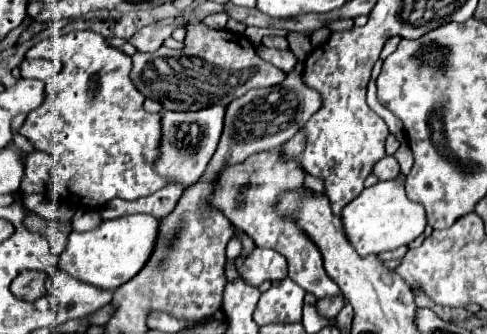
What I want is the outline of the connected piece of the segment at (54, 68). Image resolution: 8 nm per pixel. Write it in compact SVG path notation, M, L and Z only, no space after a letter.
M50 52L50 58L42 59L47 60L28 60L28 58L24 58L22 64L20 64L20 74L22 74L22 78L38 78L38 80L44 82L46 100L46 84L48 84L48 80L54 78L54 76L64 76L64 74L62 74L62 62L58 58L58 52Z

